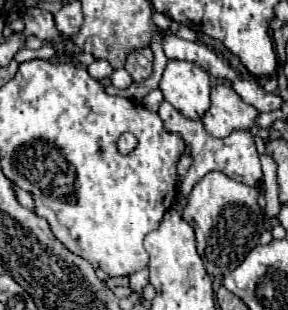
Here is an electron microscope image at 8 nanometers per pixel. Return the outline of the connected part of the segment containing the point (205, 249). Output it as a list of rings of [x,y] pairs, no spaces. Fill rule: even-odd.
[[[206,173],[190,191],[188,195],[188,203],[182,209],[182,219],[188,221],[196,233],[196,245],[198,245],[198,253],[204,261],[204,267],[208,271],[208,275],[220,279],[226,273],[230,273],[232,269],[236,269],[240,265],[240,261],[244,261],[244,257],[258,245],[258,237],[264,231],[264,215],[262,209],[258,207],[258,191],[254,187],[248,185],[240,185],[238,181],[232,181],[230,177],[226,177],[224,173]]]

